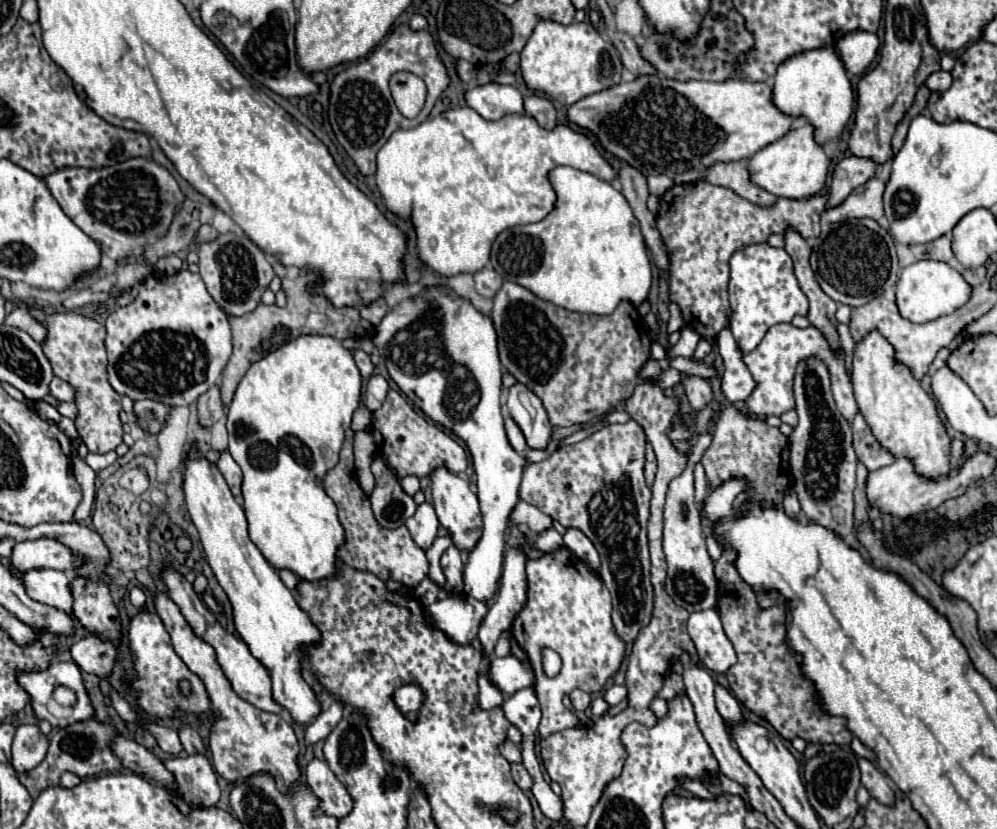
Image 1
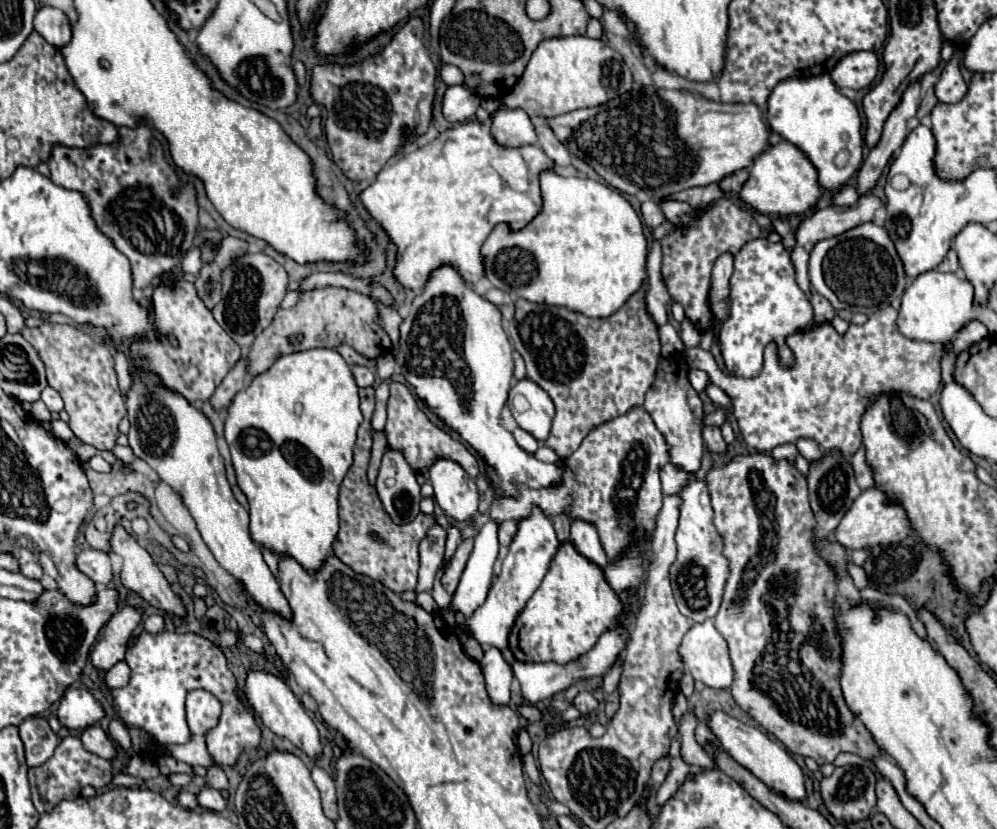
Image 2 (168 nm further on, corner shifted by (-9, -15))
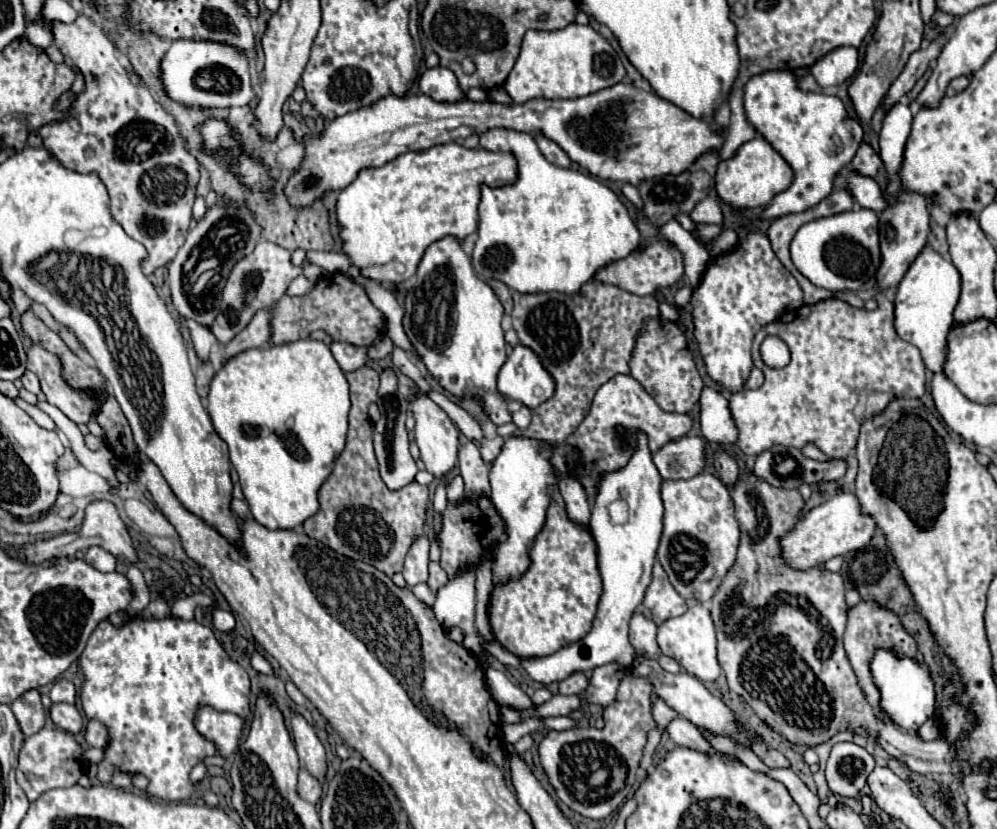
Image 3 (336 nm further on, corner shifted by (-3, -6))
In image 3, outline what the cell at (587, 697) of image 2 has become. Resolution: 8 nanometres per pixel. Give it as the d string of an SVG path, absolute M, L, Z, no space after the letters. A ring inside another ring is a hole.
M580 671L574 673L574 675L568 675L566 679L562 679L558 683L560 695L578 695L578 693L582 693L586 689L586 685L588 685L588 679Z

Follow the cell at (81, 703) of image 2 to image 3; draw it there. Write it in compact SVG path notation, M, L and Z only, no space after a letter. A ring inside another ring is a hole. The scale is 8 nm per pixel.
M58 679L54 683L54 687L50 689L50 699L52 699L52 703L72 703L74 705L76 689L74 689L74 685L70 681Z

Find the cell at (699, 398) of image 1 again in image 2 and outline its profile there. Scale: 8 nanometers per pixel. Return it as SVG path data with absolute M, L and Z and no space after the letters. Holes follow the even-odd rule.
M704 426L702 436L704 436L704 444L710 452L716 452L716 454L726 452L726 442L722 440L722 434L720 434L718 426Z

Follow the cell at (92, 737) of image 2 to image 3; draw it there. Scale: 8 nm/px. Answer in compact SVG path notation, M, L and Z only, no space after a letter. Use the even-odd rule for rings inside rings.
M52 703L50 717L56 727L70 731L70 733L80 733L84 727L84 721L82 721L82 715L78 713L78 709L68 703Z

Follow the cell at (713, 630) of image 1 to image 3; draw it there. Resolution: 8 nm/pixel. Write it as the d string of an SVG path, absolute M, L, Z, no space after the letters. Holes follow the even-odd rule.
M688 603L688 611L680 617L666 619L658 625L656 641L660 645L662 655L668 655L680 663L690 675L696 675L702 681L716 681L722 673L716 659L716 631L710 611L702 603Z

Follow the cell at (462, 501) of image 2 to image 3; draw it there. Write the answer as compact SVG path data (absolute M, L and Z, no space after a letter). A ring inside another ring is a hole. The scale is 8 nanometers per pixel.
M410 389L408 393L410 397L410 409L416 417L416 427L414 427L414 439L418 443L418 449L420 449L420 457L426 465L426 469L436 477L444 477L446 473L452 471L452 467L456 465L458 461L458 429L456 425L452 423L452 419L426 395L418 395L414 389Z

